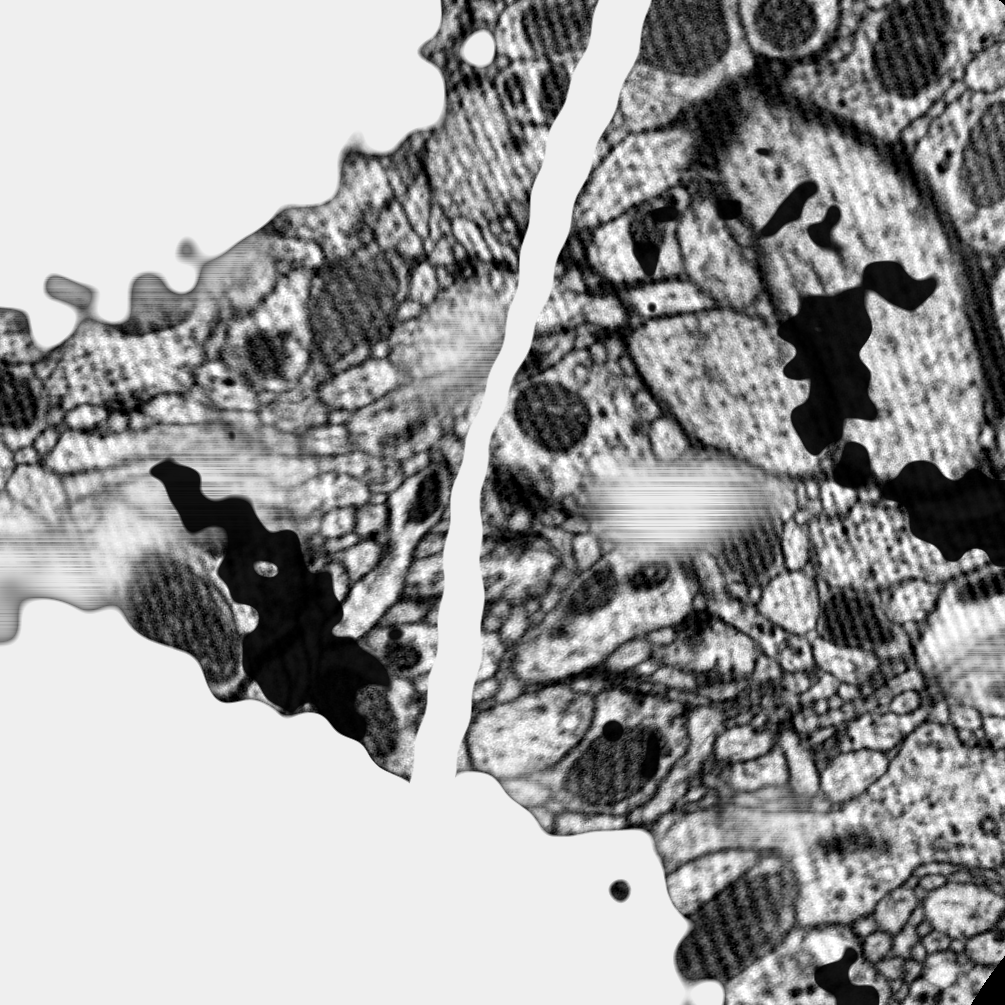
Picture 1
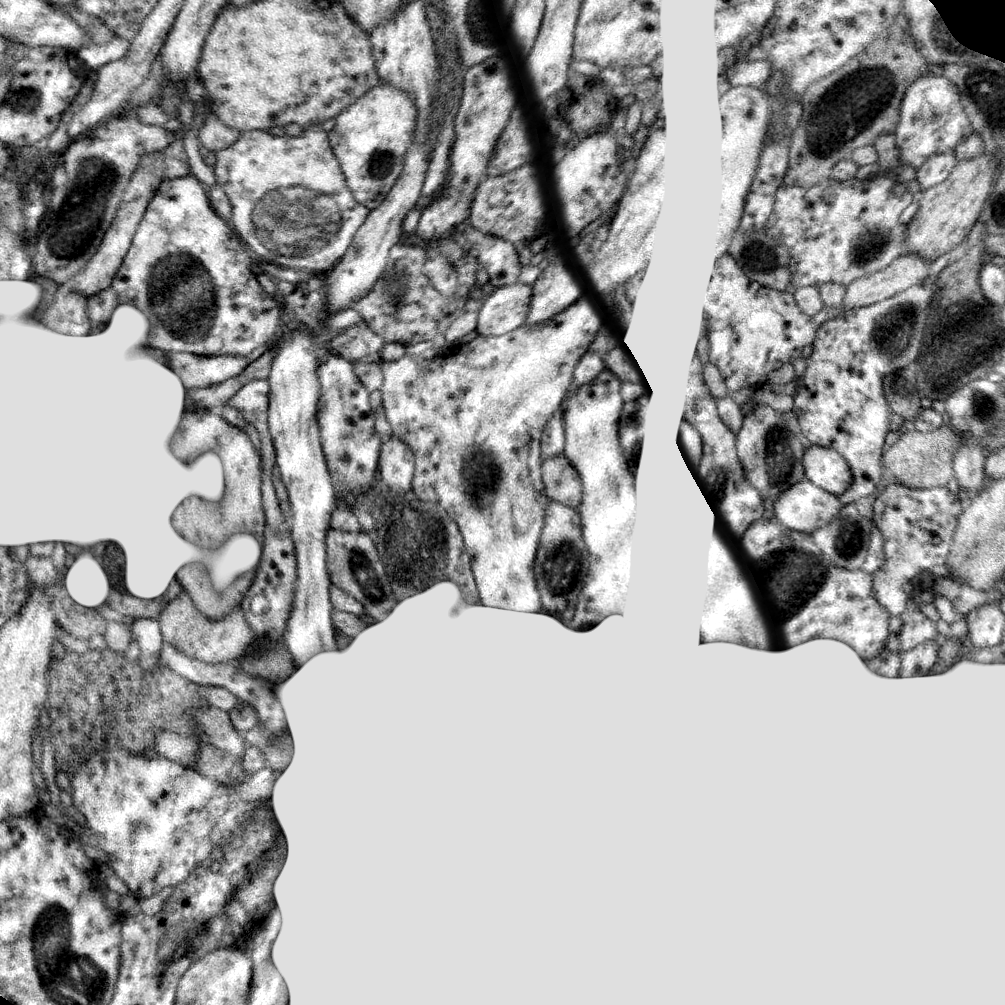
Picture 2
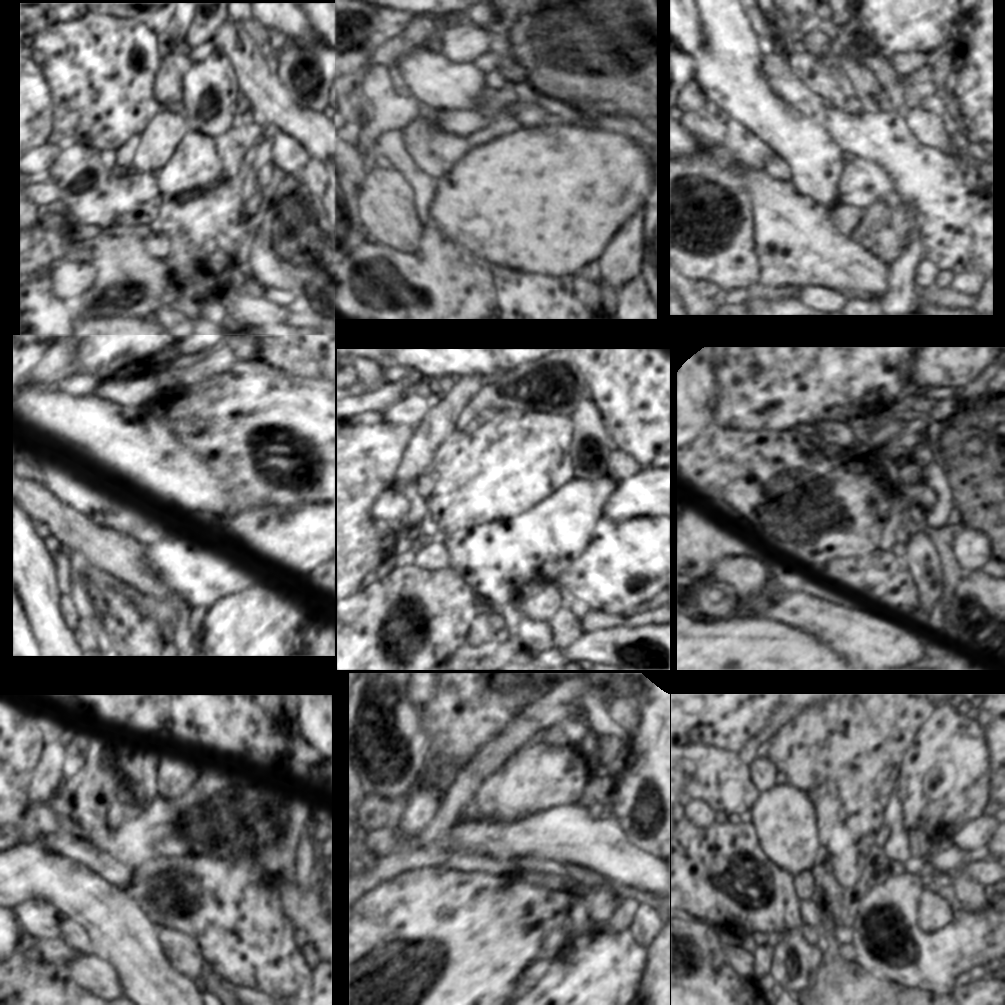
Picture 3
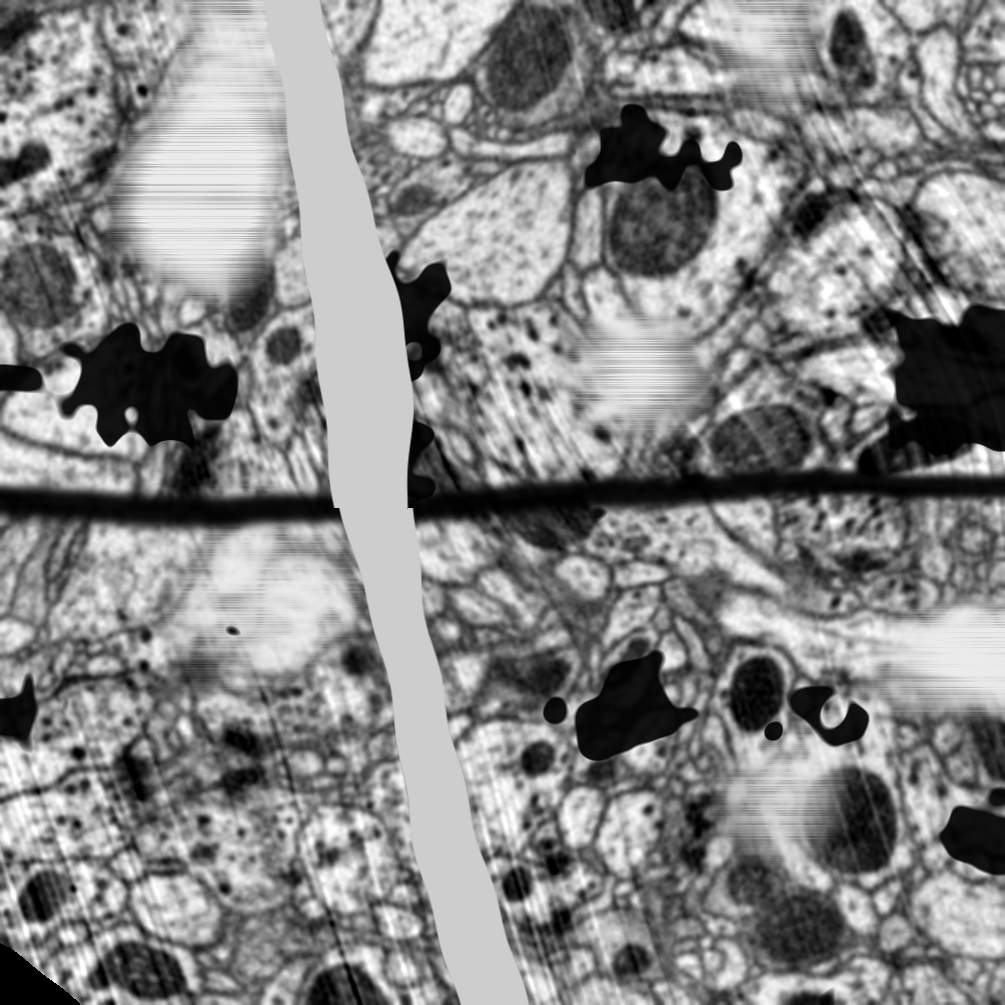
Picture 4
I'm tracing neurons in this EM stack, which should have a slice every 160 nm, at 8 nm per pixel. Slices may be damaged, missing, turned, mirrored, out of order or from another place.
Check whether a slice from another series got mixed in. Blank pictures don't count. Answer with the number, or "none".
1

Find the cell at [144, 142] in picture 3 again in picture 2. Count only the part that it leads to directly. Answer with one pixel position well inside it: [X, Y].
[806, 507]

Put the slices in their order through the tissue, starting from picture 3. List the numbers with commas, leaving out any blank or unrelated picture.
3, 4, 2

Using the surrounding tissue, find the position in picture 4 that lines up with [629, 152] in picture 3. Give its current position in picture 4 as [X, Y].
[571, 151]

